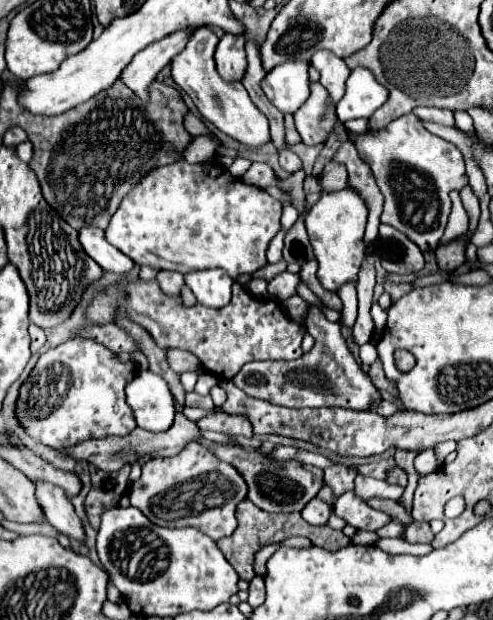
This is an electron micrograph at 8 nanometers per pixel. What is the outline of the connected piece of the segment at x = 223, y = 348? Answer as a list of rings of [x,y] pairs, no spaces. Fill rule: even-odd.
[[[156,280],[118,282],[94,296],[86,316],[92,324],[110,324],[126,316],[142,326],[160,348],[188,350],[208,372],[224,380],[234,378],[244,364],[254,360],[296,360],[304,354],[300,348],[306,334],[304,322],[292,320],[278,302],[252,296],[238,282],[234,282],[232,300],[224,308],[208,308],[204,304],[184,306],[180,296],[164,294]]]

